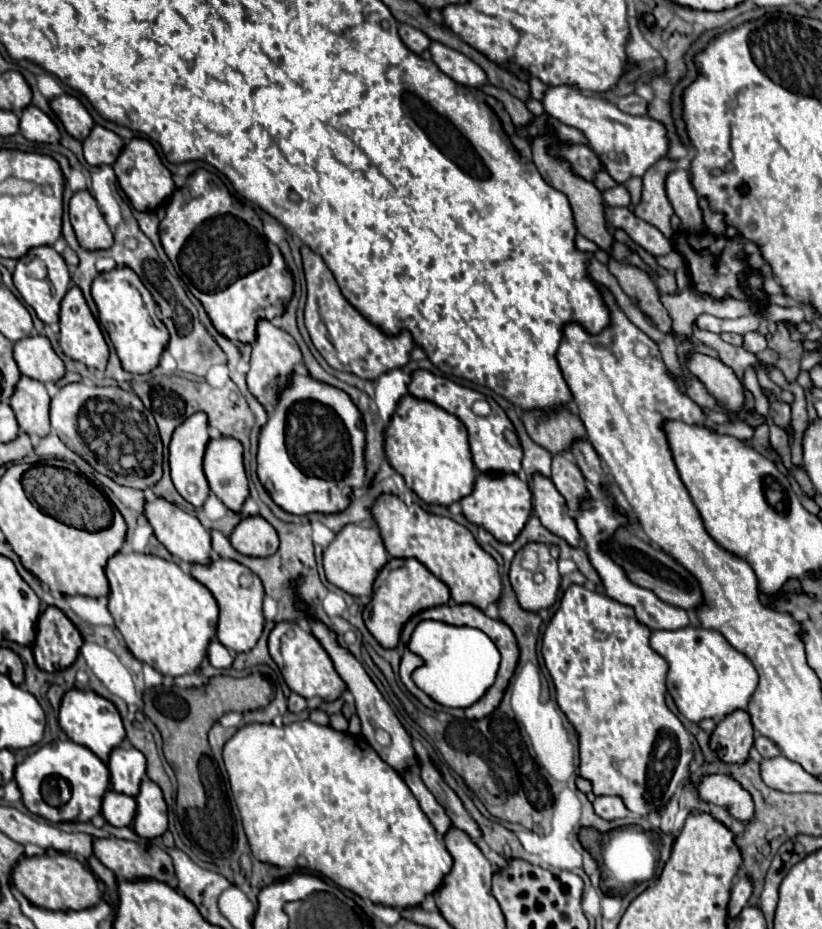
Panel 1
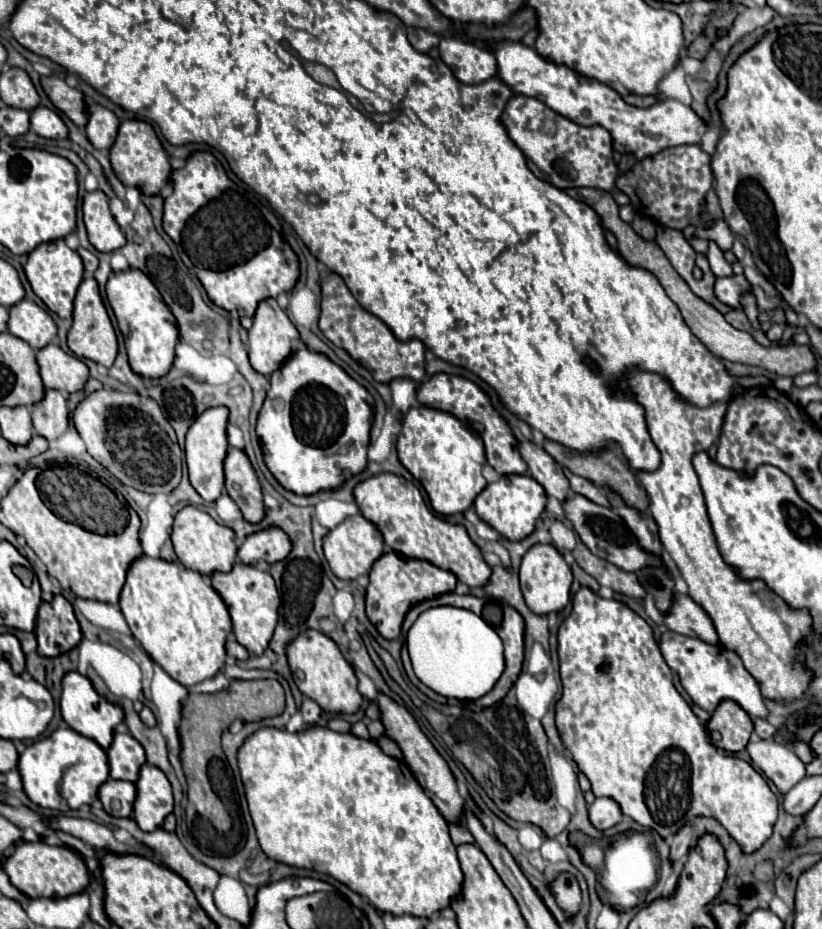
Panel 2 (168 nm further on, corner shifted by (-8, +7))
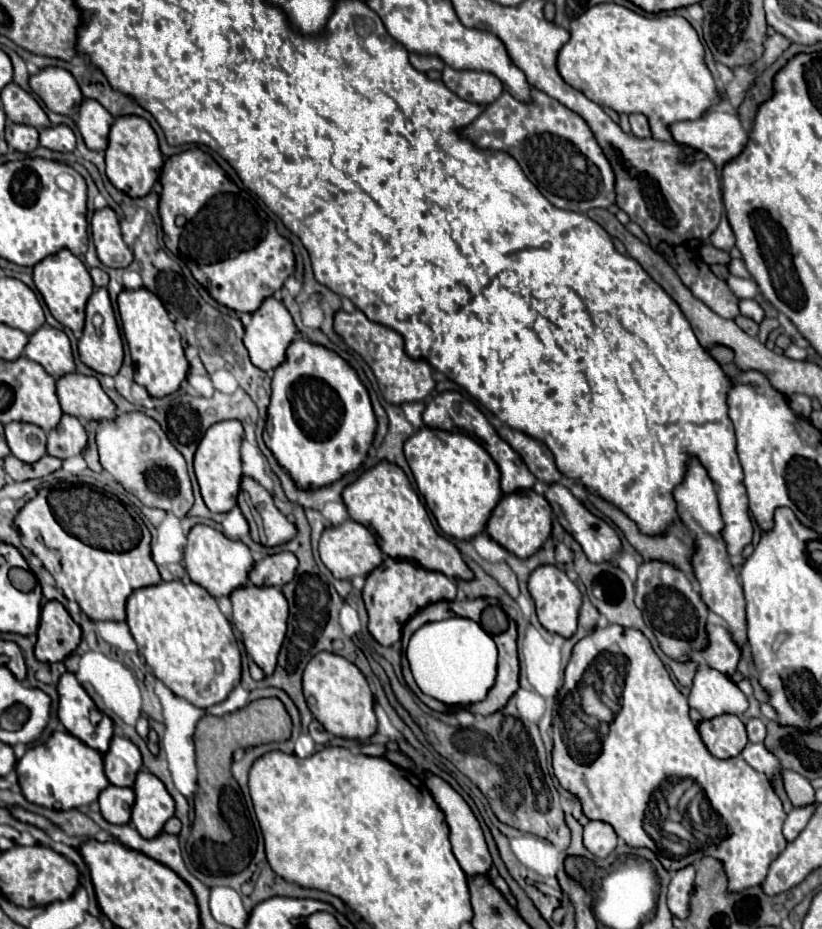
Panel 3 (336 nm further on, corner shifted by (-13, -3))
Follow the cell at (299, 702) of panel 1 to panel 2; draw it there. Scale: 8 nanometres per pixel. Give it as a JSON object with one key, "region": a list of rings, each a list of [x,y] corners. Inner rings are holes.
{"region":[[[305,697],[305,699],[303,699],[303,705],[301,705],[301,715],[303,715],[305,723],[315,725],[315,723],[321,719],[321,707],[319,707],[313,699]]]}

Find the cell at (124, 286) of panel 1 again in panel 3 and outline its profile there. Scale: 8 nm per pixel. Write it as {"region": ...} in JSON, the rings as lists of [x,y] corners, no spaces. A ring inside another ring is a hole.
{"region":[[[140,287],[134,291],[124,289],[118,295],[118,311],[122,319],[122,329],[130,347],[130,355],[134,361],[134,381],[148,389],[152,397],[164,397],[174,393],[188,371],[188,361],[182,349],[182,337],[176,331],[174,323],[168,317],[162,301],[148,289]]]}

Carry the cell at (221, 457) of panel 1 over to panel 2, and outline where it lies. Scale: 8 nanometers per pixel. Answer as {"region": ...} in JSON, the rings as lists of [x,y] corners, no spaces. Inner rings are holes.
{"region":[[[229,449],[225,459],[225,485],[229,497],[239,505],[249,523],[259,523],[265,517],[263,493],[249,457],[239,449]]]}

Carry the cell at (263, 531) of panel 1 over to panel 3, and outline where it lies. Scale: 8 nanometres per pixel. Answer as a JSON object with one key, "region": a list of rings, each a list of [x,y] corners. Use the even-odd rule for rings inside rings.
{"region":[[[290,551],[266,555],[264,559],[256,561],[254,567],[248,573],[248,579],[252,585],[270,585],[270,587],[282,587],[286,585],[298,567],[298,559]]]}

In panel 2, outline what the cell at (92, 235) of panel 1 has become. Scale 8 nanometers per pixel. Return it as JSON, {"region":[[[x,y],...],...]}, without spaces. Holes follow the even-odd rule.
{"region":[[[103,191],[87,193],[83,199],[83,221],[91,245],[101,253],[117,251],[125,245],[125,235],[109,211],[109,199]]]}

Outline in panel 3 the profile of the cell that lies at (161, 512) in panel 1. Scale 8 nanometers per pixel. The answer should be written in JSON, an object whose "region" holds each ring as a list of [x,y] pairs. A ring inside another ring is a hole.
{"region":[[[194,525],[188,533],[188,543],[184,551],[184,569],[190,579],[202,585],[212,597],[228,597],[236,587],[248,583],[248,571],[254,565],[250,549],[242,541],[224,537],[218,529],[208,525]]]}

